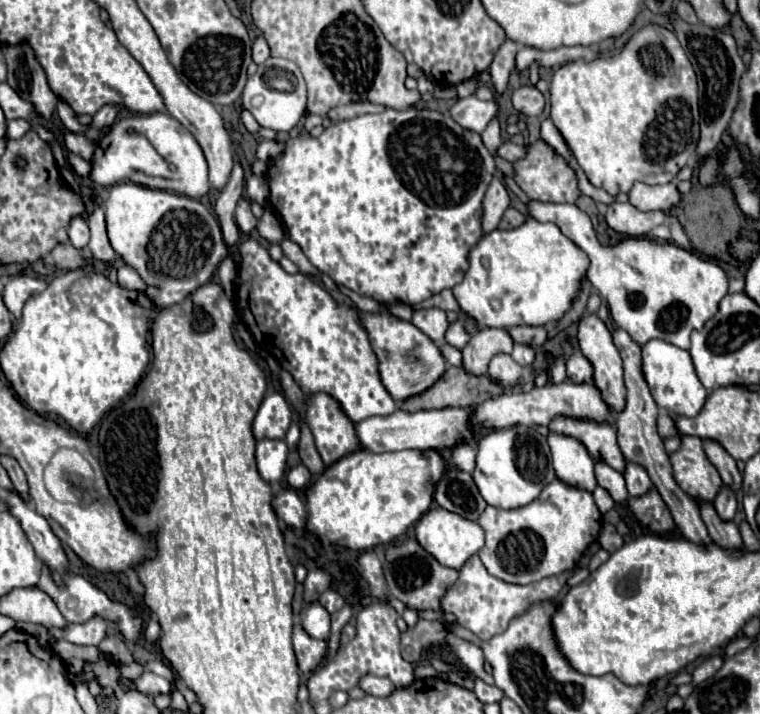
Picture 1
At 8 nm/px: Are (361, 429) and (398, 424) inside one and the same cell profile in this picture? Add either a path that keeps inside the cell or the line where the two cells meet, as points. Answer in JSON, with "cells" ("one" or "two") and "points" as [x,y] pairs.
{"cells":"one","points":[[380,425]]}

